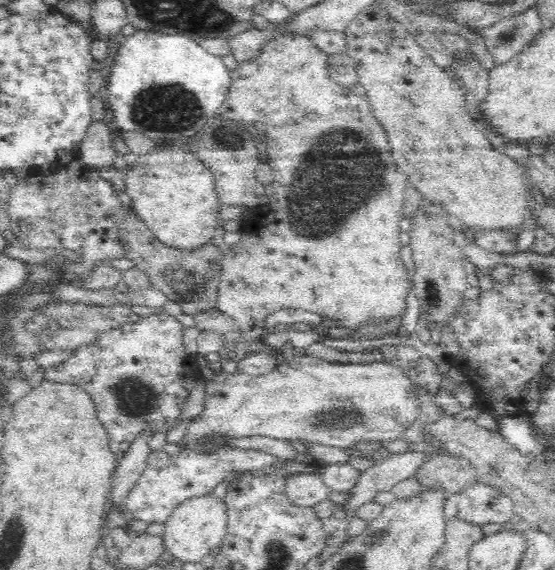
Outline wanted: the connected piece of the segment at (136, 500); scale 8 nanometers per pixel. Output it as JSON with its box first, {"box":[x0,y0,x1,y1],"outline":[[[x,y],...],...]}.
{"box":[126,445,283,523],"outline":[[[217,445],[202,451],[193,452],[189,448],[181,448],[178,455],[170,457],[164,449],[153,450],[148,455],[146,468],[137,485],[129,495],[126,509],[132,520],[145,523],[166,523],[174,509],[188,498],[212,493],[219,483],[228,480],[234,471],[252,473],[276,472],[275,468],[283,463],[274,455],[255,451],[233,448],[229,445]]]}

